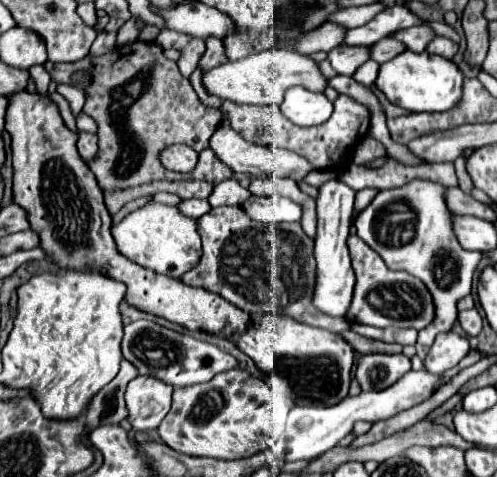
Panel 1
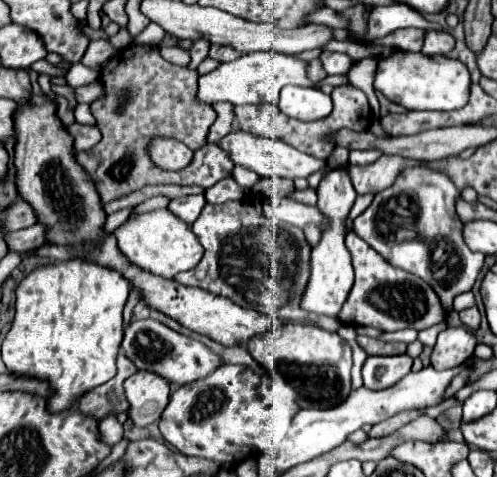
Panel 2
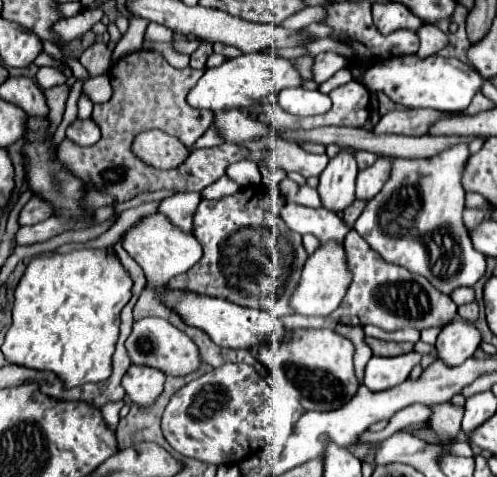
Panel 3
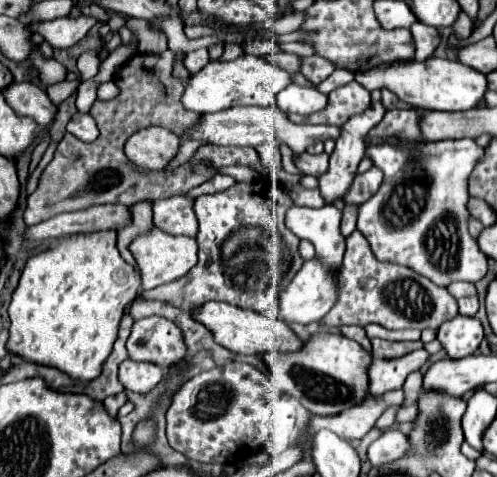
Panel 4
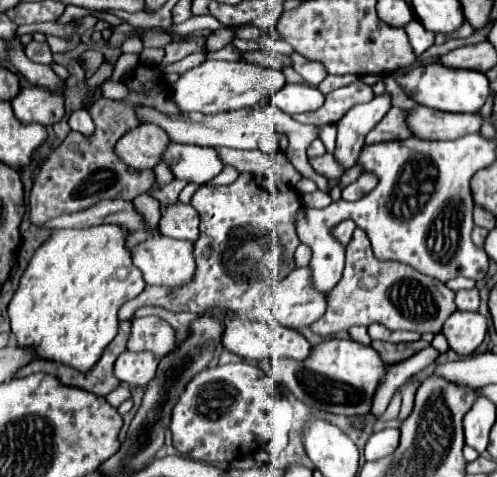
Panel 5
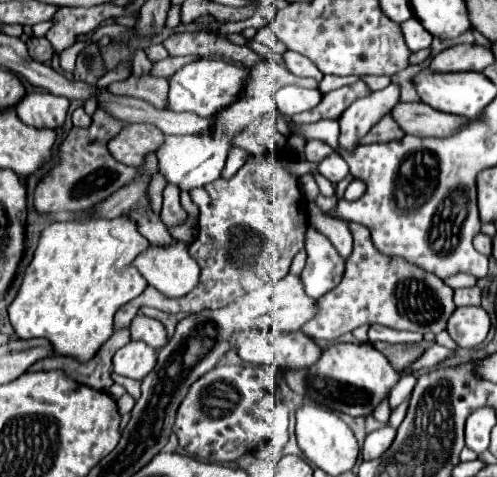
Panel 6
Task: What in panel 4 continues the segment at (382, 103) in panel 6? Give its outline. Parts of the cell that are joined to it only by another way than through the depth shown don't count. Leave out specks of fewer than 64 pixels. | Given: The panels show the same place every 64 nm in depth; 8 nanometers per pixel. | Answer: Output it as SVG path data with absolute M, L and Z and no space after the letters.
M378 100L378 102L372 102L364 112L350 116L350 120L344 126L340 126L340 136L336 140L336 148L330 154L330 170L324 176L320 176L320 192L328 204L332 204L336 198L342 198L346 194L346 190L350 188L350 184L354 180L354 172L356 172L360 160L364 158L364 150L366 150L364 138L384 118L384 114L386 114L386 108Z

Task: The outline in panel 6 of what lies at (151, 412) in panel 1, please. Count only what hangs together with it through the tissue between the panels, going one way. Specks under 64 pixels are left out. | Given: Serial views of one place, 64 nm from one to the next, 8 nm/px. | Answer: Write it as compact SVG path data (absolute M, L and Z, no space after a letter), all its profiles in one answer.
M130 340L124 348L120 348L114 356L114 372L134 378L134 380L142 380L156 364L156 350L148 348L148 344L138 342L138 340Z

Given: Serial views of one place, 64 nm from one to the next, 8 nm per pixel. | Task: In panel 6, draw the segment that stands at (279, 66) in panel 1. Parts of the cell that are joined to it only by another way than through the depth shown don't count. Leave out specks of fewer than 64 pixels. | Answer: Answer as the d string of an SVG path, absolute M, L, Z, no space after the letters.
M200 58L182 66L174 76L168 78L170 94L168 94L168 108L176 112L196 112L198 116L212 116L220 108L232 104L242 90L242 82L246 78L246 66L234 66L224 60L210 60Z

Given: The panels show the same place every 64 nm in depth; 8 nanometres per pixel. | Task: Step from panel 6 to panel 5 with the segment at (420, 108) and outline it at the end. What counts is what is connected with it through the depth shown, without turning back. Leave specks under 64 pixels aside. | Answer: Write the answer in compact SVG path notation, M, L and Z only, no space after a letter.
M416 104L406 112L406 124L416 138L454 140L468 132L480 132L480 114L450 114Z

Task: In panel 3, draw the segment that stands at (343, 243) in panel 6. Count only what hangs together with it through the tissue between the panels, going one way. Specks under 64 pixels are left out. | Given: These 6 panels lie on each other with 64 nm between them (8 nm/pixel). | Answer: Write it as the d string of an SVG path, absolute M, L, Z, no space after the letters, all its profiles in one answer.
M354 200L354 202L352 202L352 204L342 212L344 224L346 224L348 228L354 226L354 222L356 222L356 218L360 216L360 212L364 210L364 206L366 206L366 202L362 202L362 200Z

